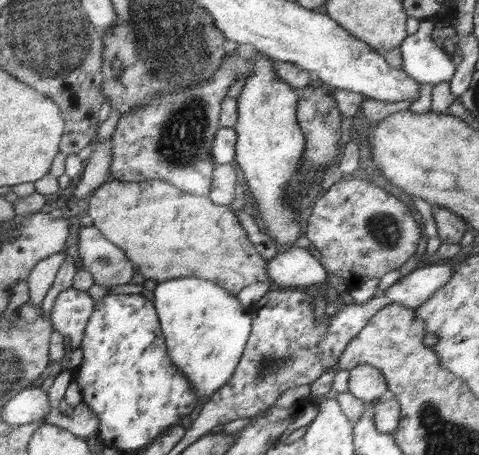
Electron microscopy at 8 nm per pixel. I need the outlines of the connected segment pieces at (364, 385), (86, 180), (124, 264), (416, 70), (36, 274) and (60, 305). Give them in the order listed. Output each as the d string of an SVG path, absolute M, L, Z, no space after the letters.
M369 364L355 366L350 372L348 392L367 403L376 401L387 390L381 370Z
M111 141L98 144L96 151L85 162L82 175L77 178L76 186L73 189L75 200L87 198L89 194L93 194L98 187L111 178Z
M81 226L77 233L79 259L94 282L100 286L116 287L130 284L138 276L138 266L126 256L125 249L114 244L92 226Z
M432 20L422 21L418 32L406 38L399 48L402 71L409 73L419 83L436 85L449 82L456 72L454 62L444 54L442 48L432 42L430 32L434 29Z
M62 250L57 252L56 255L41 260L41 262L37 264L37 267L33 269L33 272L27 279L30 291L29 301L32 304L41 306L43 298L55 283L57 273L60 271L67 256L69 256L68 251Z
M71 286L61 292L55 300L52 312L54 328L63 336L68 336L71 349L80 348L85 328L89 322L96 301L90 297L88 290Z

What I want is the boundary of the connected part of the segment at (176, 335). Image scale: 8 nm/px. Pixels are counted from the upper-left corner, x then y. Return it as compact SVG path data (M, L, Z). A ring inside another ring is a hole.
M182 277L170 279L156 285L154 304L157 304L158 316L161 317L161 331L165 335L168 353L176 367L193 385L197 397L210 396L220 387L229 382L250 336L250 316L240 306L240 301L234 298L227 289L214 281Z

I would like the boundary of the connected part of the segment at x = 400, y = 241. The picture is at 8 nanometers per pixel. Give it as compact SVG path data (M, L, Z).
M344 178L332 185L325 194L314 204L313 211L307 223L306 236L322 254L322 268L330 276L354 278L364 282L368 278L381 278L394 268L400 266L416 252L420 230L410 216L408 206L400 202L397 192L388 193L367 179Z

